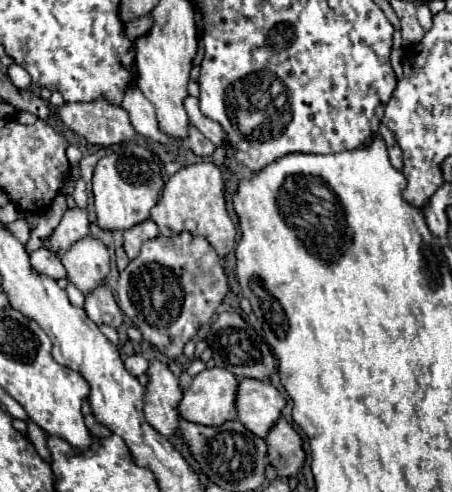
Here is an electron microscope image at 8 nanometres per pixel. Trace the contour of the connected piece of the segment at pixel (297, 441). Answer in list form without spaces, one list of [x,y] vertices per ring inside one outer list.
[[[278,418],[276,424],[266,434],[268,444],[268,462],[274,466],[278,476],[294,476],[302,470],[304,464],[304,450],[302,450],[302,438],[296,434],[296,430],[284,420]]]

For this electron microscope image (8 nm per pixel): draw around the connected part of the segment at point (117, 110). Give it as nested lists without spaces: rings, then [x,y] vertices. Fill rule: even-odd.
[[[102,96],[94,102],[82,104],[64,102],[58,108],[58,118],[72,132],[84,136],[96,146],[114,146],[136,136],[128,112],[122,106],[110,104],[110,100],[102,100]]]

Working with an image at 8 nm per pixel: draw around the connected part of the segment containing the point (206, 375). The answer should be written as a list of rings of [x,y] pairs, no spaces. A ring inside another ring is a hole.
[[[226,368],[202,370],[198,376],[192,378],[190,388],[184,392],[178,404],[178,414],[188,422],[196,422],[204,426],[222,426],[224,422],[236,418],[236,404],[234,404],[236,388],[238,388],[238,378]]]

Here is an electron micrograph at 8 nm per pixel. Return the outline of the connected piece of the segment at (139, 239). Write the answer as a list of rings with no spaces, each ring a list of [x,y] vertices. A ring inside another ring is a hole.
[[[146,220],[142,224],[136,224],[134,228],[126,230],[124,232],[123,248],[128,254],[130,260],[134,260],[140,252],[140,246],[152,238],[156,238],[160,232],[158,232],[158,226],[152,222],[152,220]]]

